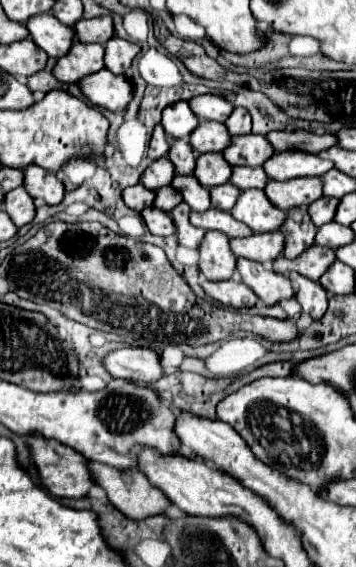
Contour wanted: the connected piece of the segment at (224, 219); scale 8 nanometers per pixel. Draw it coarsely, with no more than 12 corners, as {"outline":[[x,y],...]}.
{"outline":[[191,212],[197,228],[219,230],[229,238],[253,234],[229,212]]}

